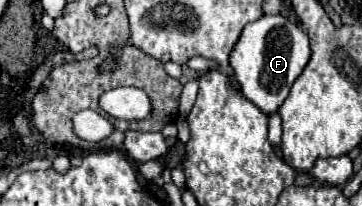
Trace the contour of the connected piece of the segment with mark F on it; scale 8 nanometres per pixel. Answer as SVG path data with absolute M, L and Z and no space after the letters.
M261 16L243 28L237 46L231 52L231 68L241 84L241 92L265 114L277 112L289 94L291 84L303 72L311 58L309 36L283 16Z

